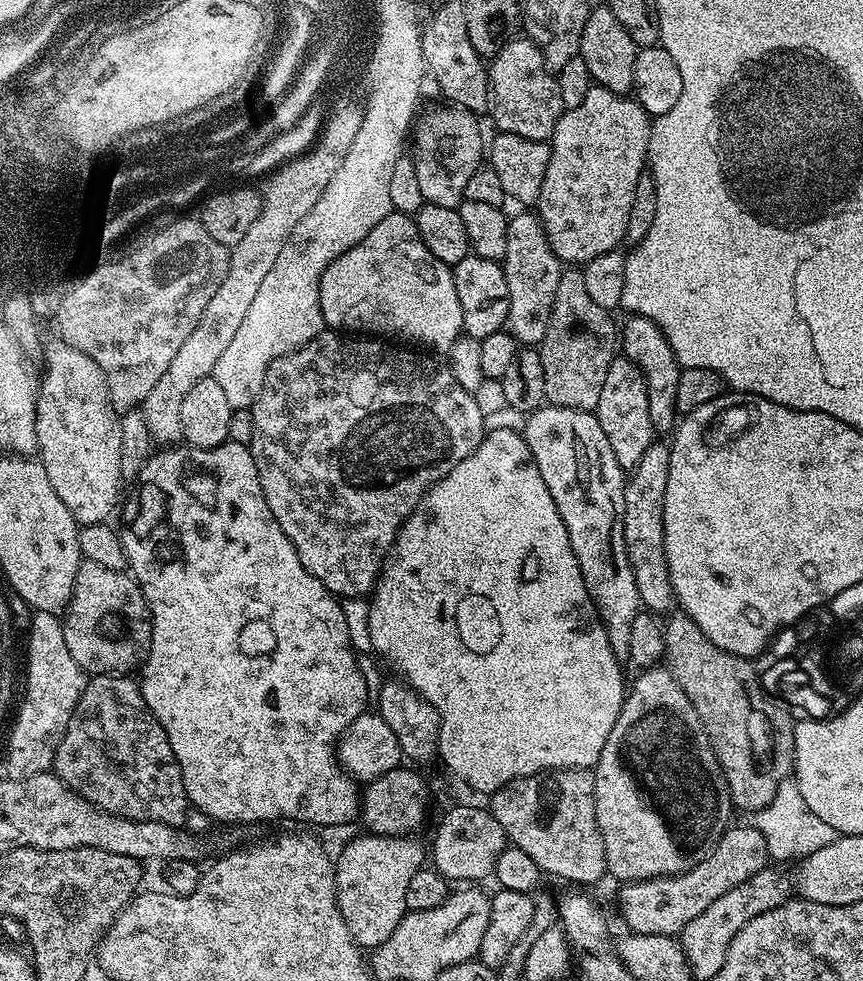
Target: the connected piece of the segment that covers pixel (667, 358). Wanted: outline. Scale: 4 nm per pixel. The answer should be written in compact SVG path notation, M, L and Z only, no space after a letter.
M635 314L627 317L628 321L622 324L622 352L629 360L633 360L640 367L640 372L648 381L648 405L650 406L650 422L657 433L671 433L678 423L676 411L676 395L678 394L678 378L682 371L680 364L676 361L674 350L666 338L664 330L654 323L650 318Z

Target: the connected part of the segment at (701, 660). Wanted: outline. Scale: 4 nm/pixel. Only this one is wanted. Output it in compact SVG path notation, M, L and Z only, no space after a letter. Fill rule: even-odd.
M683 610L673 611L668 618L662 624L666 667L678 686L686 690L686 698L694 702L698 718L702 718L702 726L724 771L733 805L739 811L741 808L755 814L770 803L779 784L793 775L794 719L783 703L772 701L773 697L761 684L758 668L749 657L735 656L714 646L702 634L698 622Z

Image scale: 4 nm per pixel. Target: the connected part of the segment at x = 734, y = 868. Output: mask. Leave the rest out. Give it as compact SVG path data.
M753 826L747 828L725 827L720 840L690 870L677 876L659 876L649 880L633 880L625 883L620 892L620 916L629 933L658 934L679 937L680 933L706 906L710 906L726 890L734 890L746 878L761 872L769 863L766 838Z

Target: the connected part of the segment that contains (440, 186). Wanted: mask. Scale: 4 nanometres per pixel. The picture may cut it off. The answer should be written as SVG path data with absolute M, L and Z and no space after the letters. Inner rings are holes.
M444 107L448 108L432 108L425 116L423 113L419 117L410 144L410 159L422 200L434 206L459 209L465 200L466 182L470 182L474 170L478 170L485 159L486 136L484 140L480 124L476 121L479 119L473 113L465 108Z

